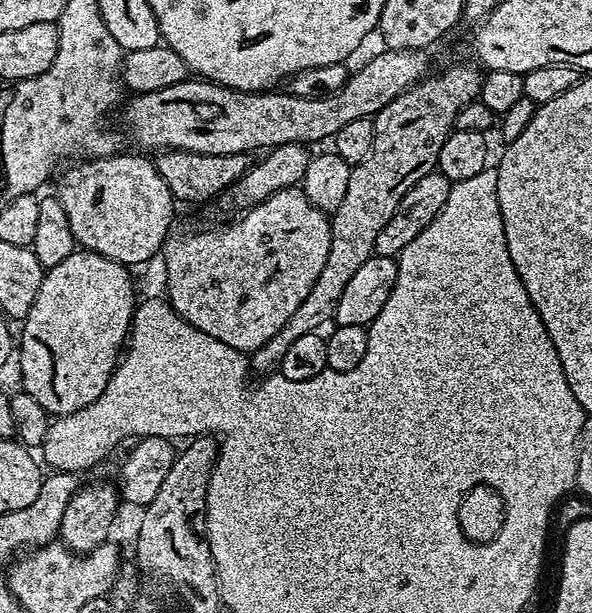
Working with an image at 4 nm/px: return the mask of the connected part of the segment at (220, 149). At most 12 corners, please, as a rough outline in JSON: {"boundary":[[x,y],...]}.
{"boundary":[[390,51],[298,97],[185,81],[136,95],[148,153],[252,153],[331,140],[429,74]]}

